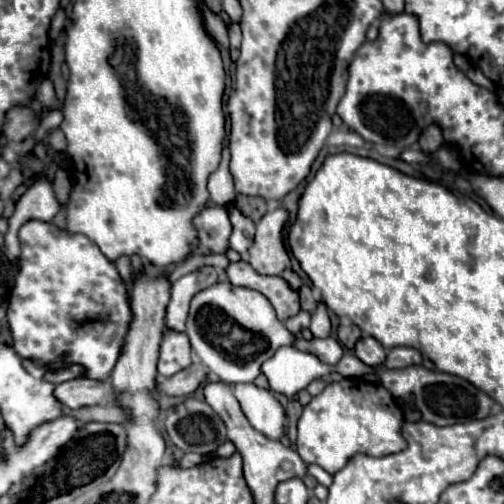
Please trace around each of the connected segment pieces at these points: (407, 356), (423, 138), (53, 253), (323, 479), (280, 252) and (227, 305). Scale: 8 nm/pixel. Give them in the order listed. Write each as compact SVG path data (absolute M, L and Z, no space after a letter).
M394 347L388 351L384 367L386 369L404 369L410 365L420 365L420 363L422 363L420 351L416 351L412 347Z
M436 123L428 125L428 127L422 131L422 135L420 135L420 147L422 147L422 151L426 151L426 153L434 153L442 143L444 143L442 129L440 129Z
M30 219L30 223L20 227L18 239L22 253L5 317L14 351L38 367L54 367L52 363L76 363L84 367L82 377L96 381L108 379L120 357L132 321L130 295L124 281L120 279L116 265L110 263L110 259L106 259L98 245L92 243L86 235L70 235L70 231L58 229L52 221L42 223L38 219Z
M316 464L308 465L308 474L313 476L319 484L325 487L329 487L332 484L332 475Z
M284 205L274 207L256 223L256 239L248 251L248 263L262 275L280 275L290 265L284 245L284 227L288 211Z
M218 281L198 291L190 301L186 319L186 335L200 361L224 383L252 383L260 375L260 367L278 347L292 345L300 351L316 355L322 363L336 365L342 359L342 345L334 337L312 337L310 341L290 333L278 319L270 301L254 289L234 287L230 281Z

